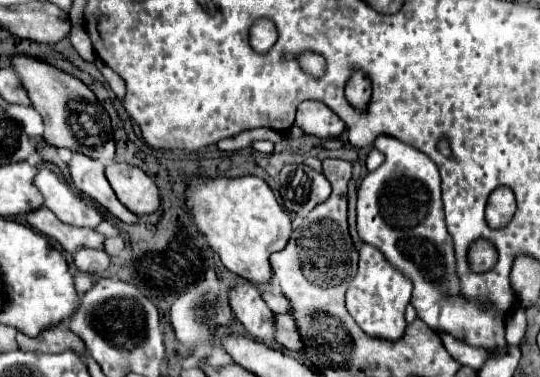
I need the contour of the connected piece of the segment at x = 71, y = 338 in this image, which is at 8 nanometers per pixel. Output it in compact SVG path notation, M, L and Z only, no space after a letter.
M61 321L59 325L41 331L37 337L29 337L29 335L23 335L23 333L17 333L17 345L23 351L51 351L51 353L59 353L59 351L73 349L81 357L85 353L85 343L79 339L79 335L75 335L69 329L67 321Z

